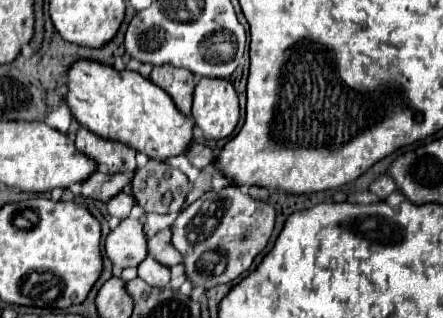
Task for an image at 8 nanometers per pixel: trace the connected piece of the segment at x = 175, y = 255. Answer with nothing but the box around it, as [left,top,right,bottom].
[148,230,182,266]

